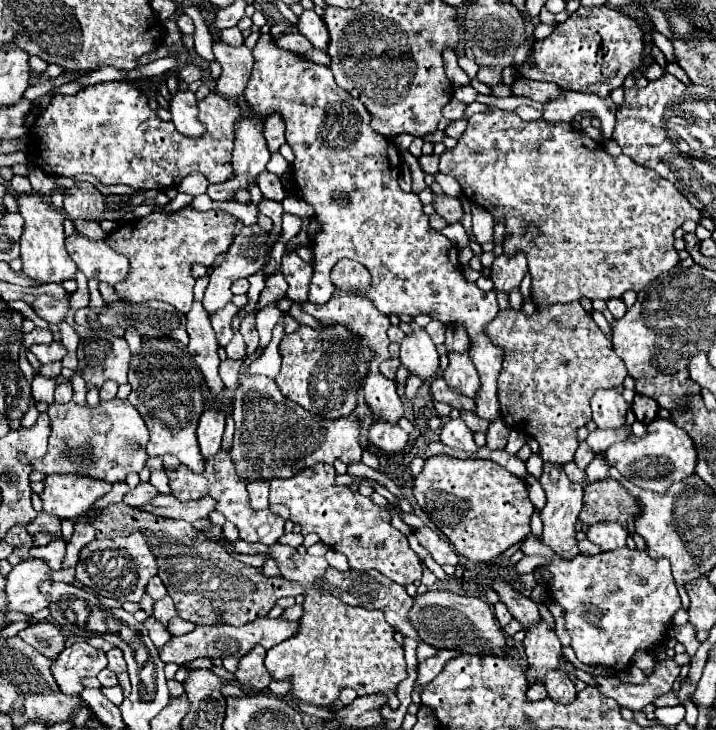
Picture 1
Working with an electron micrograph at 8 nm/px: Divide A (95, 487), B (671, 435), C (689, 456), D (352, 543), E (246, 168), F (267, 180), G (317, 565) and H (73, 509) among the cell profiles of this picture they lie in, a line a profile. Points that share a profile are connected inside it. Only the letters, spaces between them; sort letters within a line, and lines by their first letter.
A H
B C
D
E
F
G

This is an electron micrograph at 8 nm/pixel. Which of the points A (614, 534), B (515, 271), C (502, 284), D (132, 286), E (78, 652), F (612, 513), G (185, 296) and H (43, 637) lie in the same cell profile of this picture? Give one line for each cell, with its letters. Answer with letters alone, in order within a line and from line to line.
A
B C
D G
E
F
H

